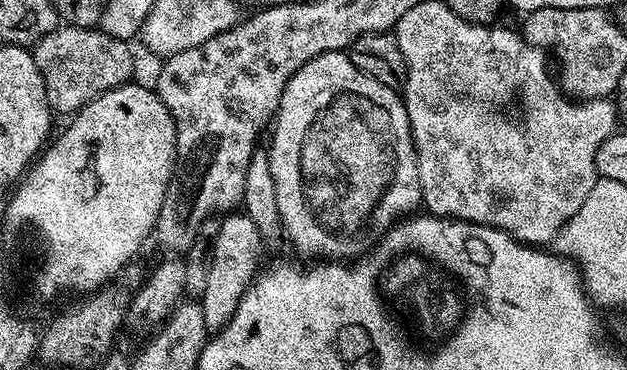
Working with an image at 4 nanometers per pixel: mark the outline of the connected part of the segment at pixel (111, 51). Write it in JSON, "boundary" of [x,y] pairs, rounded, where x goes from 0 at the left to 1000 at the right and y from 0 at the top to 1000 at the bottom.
{"boundary":[[[123,68],[91,73],[80,84],[80,95],[57,114],[49,149],[67,203],[73,268],[85,308],[120,311],[132,284],[156,268],[156,257],[206,227],[212,216],[211,184],[217,176],[211,127],[206,114],[182,105],[158,73],[132,78]]]}

